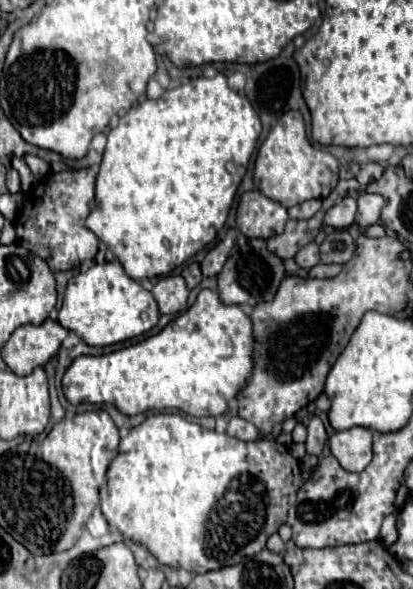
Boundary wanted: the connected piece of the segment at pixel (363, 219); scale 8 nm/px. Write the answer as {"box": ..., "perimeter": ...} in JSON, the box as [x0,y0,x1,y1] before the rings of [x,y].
{"box":[356,192,384,228],"perimeter":[[[362,192],[358,196],[358,212],[356,212],[356,224],[360,228],[368,228],[378,222],[380,210],[384,206],[384,198],[380,194],[370,194]]]}

